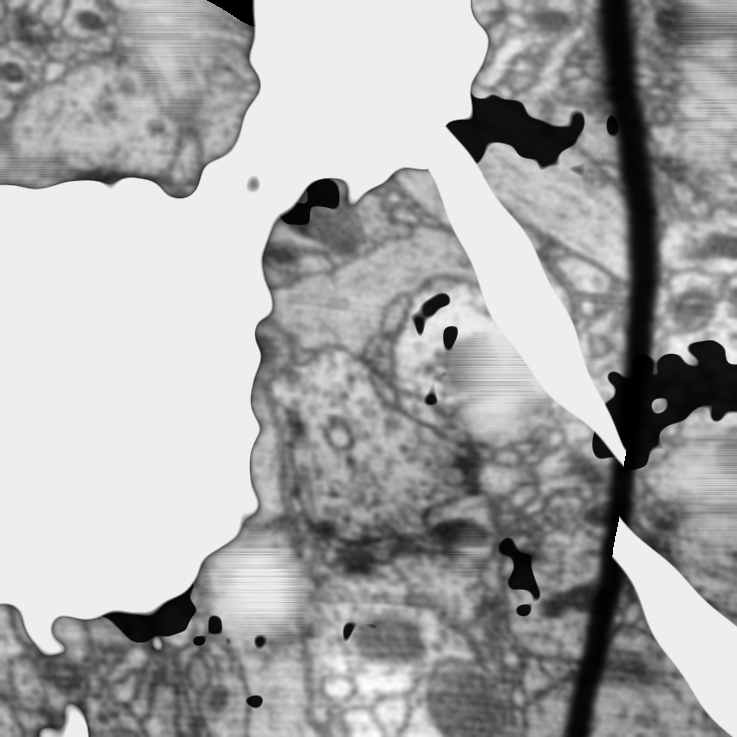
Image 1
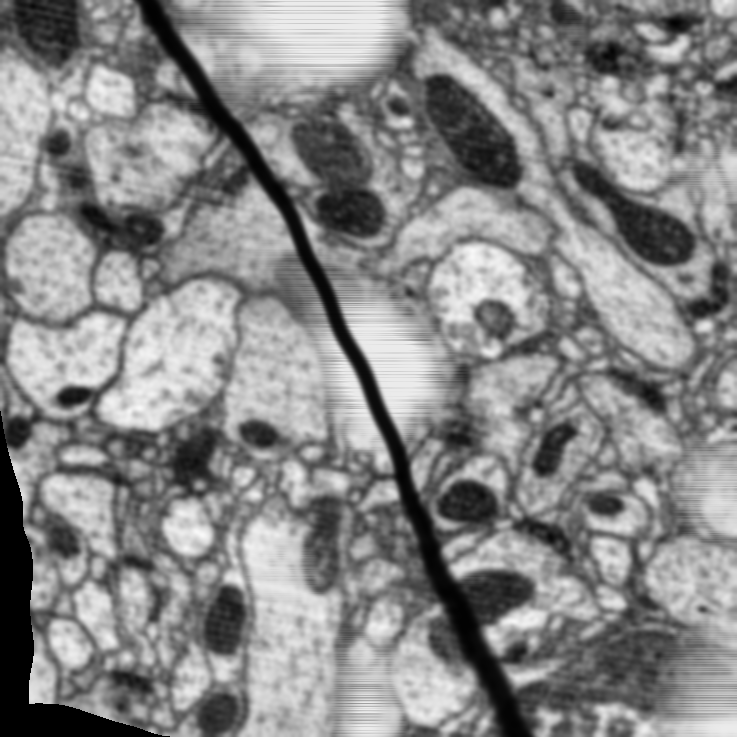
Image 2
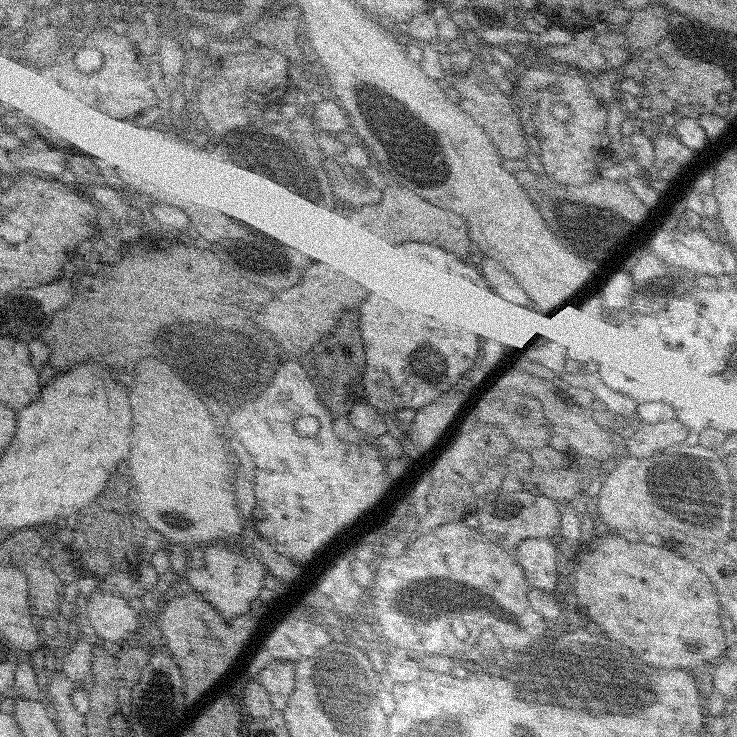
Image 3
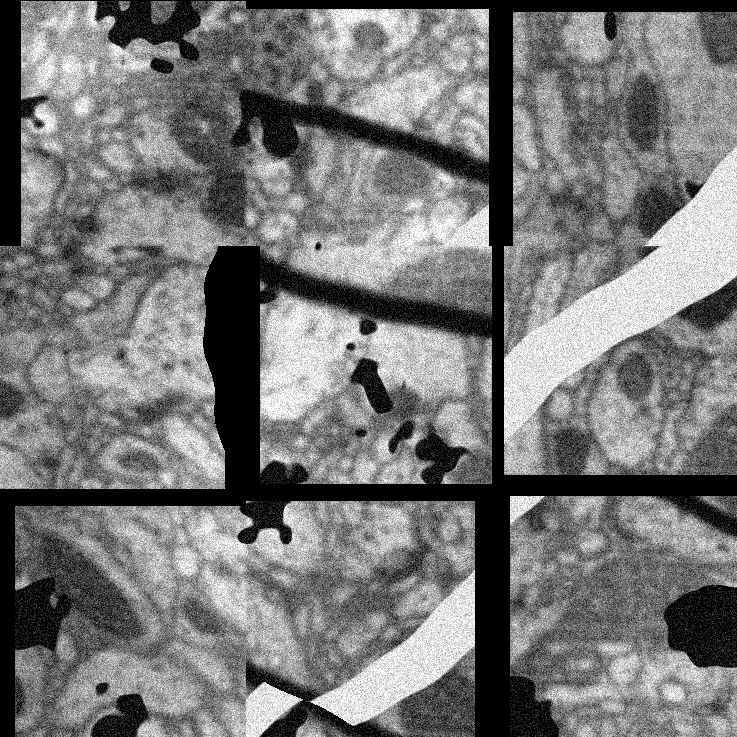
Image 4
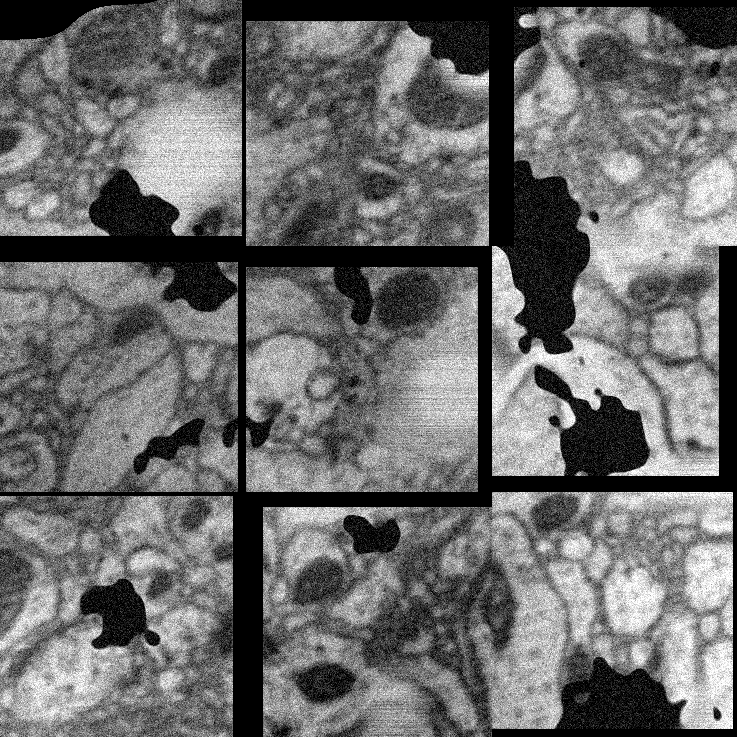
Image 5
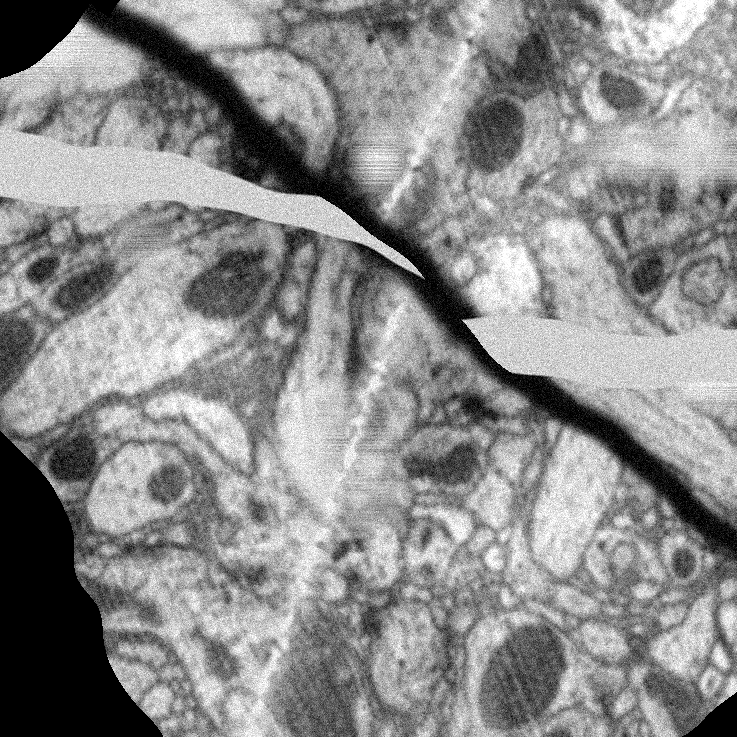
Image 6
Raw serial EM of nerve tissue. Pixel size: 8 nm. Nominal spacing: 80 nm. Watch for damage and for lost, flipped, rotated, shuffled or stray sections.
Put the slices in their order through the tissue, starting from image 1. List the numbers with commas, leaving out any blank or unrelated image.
1, 3, 2, 4, 5, 6

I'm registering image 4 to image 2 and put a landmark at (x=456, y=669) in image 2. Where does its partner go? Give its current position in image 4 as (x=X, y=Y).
(x=643, y=412)

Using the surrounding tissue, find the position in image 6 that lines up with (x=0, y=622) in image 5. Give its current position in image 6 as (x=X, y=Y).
(x=492, y=681)

